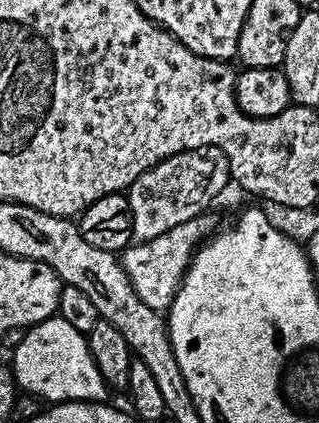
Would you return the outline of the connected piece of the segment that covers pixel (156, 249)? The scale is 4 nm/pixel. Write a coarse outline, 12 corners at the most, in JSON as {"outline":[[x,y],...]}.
{"outline":[[213,213],[131,244],[120,261],[136,296],[169,311]]}

